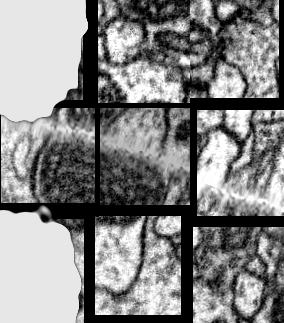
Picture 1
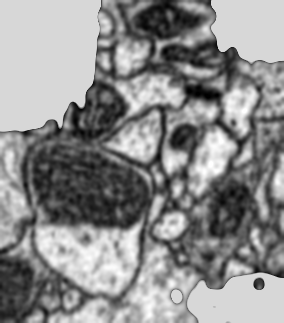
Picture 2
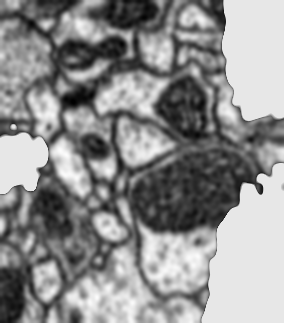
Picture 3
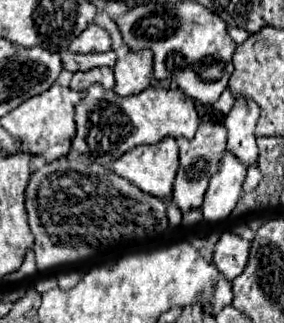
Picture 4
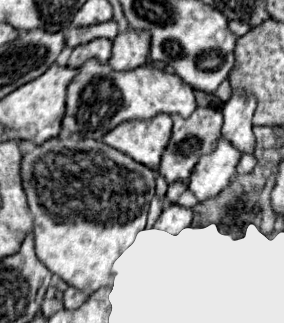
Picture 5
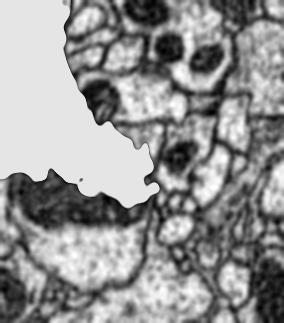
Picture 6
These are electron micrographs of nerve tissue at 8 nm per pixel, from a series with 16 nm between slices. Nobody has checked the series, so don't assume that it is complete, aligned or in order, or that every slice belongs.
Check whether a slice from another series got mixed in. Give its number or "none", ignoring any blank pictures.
none

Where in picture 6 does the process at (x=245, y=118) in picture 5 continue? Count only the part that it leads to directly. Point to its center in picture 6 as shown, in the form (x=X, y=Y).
(x=233, y=129)

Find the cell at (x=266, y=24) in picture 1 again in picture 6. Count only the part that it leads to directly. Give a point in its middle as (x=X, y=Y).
(x=264, y=54)

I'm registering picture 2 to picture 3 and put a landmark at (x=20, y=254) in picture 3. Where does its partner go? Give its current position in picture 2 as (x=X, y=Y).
(x=265, y=254)

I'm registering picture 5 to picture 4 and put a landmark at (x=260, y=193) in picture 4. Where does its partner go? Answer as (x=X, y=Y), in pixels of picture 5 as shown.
(x=256, y=176)

